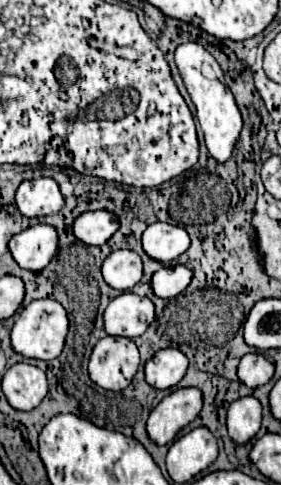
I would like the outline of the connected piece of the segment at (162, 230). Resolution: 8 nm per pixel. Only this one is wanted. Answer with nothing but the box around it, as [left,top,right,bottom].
[142,223,190,263]

